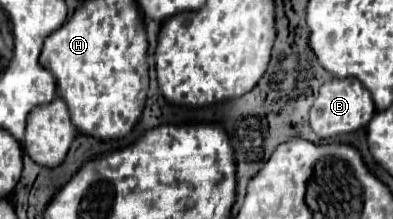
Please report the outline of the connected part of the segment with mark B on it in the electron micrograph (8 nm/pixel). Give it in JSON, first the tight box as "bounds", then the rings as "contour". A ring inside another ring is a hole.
{"bounds":[310,78,376,138],"contour":[[[334,78],[322,84],[320,94],[310,108],[310,126],[318,134],[318,138],[334,138],[364,128],[372,120],[374,112],[376,108],[370,92],[356,78]]]}

